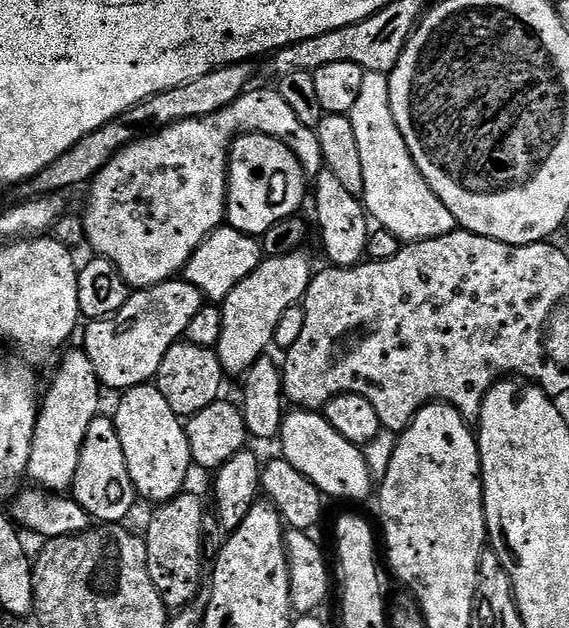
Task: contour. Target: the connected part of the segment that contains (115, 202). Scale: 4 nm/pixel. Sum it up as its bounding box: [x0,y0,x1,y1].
[81,88,324,289]

